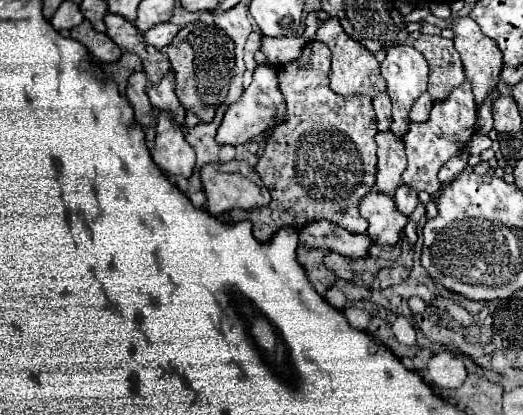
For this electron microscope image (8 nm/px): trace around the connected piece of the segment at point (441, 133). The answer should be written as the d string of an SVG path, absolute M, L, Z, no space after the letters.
M464 80L450 96L442 102L436 102L430 118L426 122L410 122L408 132L402 136L402 142L406 146L406 156L408 156L408 168L402 174L402 180L406 186L414 188L416 192L428 192L428 194L438 194L442 188L442 182L438 180L438 170L452 158L456 156L470 140L470 136L476 132L476 102L474 94L470 88L470 82Z

